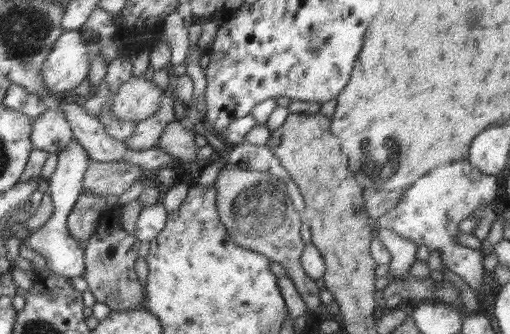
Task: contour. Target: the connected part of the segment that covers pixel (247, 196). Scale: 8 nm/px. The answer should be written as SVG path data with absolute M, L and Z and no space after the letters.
M239 167L224 169L214 184L219 221L225 225L232 240L239 246L264 254L269 260L281 264L296 286L309 312L324 305L319 300L315 280L309 278L301 266L300 258L306 243L299 235L303 216L293 207L285 183L277 176Z

